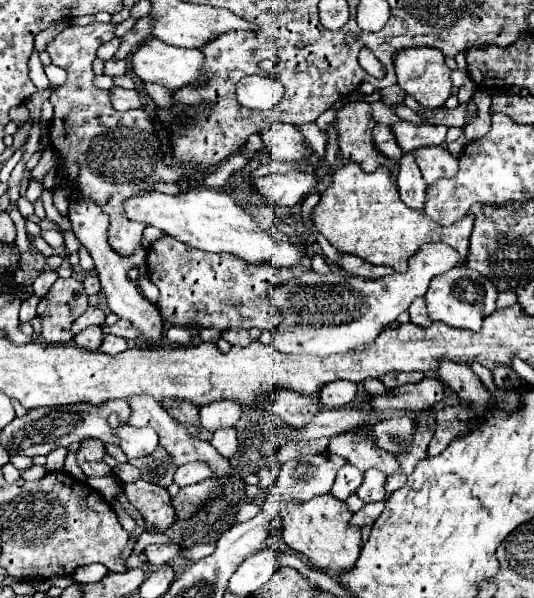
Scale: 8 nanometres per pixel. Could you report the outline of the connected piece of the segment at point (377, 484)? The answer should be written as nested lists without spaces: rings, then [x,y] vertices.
[[[369,468],[363,476],[363,484],[357,488],[355,494],[363,502],[379,502],[385,498],[383,482],[385,482],[385,474],[381,474],[381,470],[377,470],[377,468]]]

